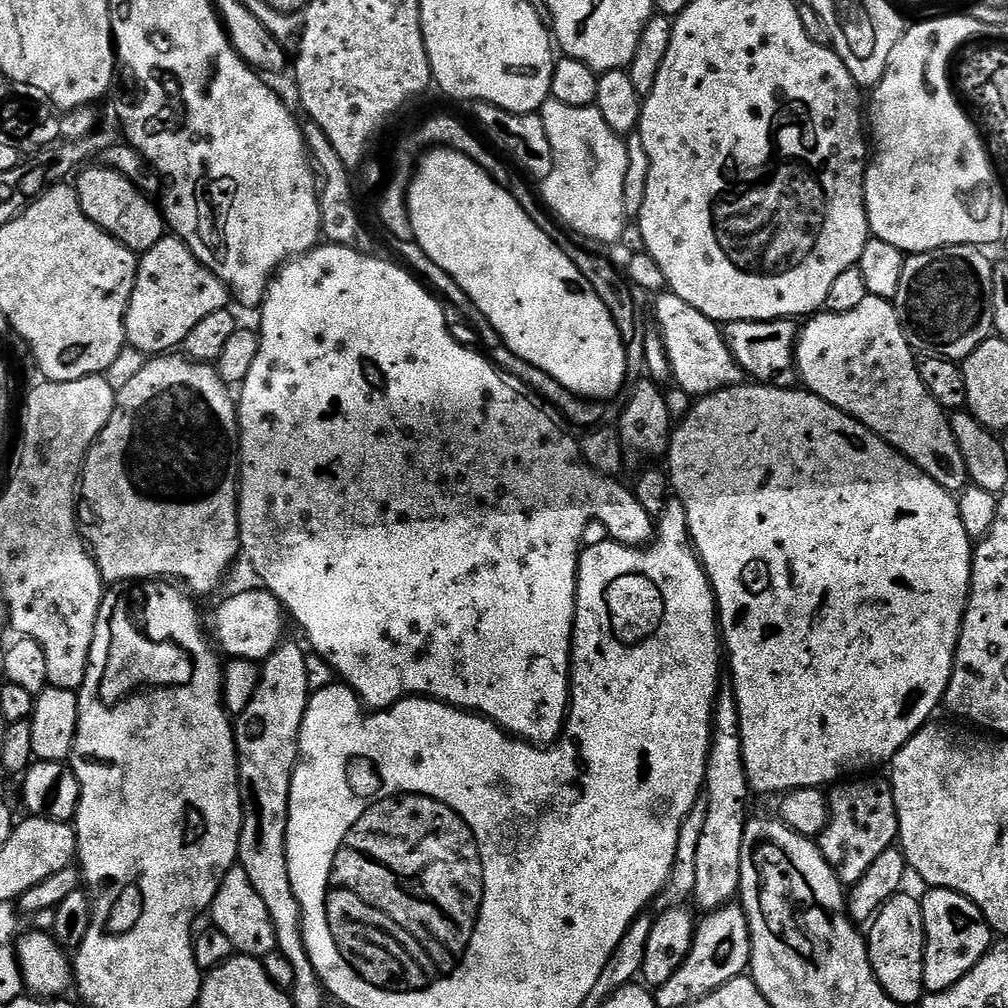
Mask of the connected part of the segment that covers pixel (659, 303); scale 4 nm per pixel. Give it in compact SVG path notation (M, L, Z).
M665 290L655 297L655 327L664 339L664 349L672 367L671 379L691 398L703 398L711 392L720 392L723 388L734 388L745 383L746 374L730 354L724 341L721 325L706 318L694 306L682 302L671 290Z

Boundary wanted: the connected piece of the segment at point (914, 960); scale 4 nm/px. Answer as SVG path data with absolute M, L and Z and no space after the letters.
M897 894L891 896L890 899L880 907L874 919L871 921L872 929L866 932L868 942L868 961L874 970L876 980L882 986L882 990L890 998L894 998L894 1002L898 1002L902 1006L919 1005L924 999L926 993L924 991L924 919L922 918L922 906L917 897L904 896L905 894Z

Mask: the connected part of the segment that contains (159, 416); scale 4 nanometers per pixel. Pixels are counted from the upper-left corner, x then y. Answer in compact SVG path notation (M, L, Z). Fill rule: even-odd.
M161 354L149 359L122 390L116 393L116 409L112 411L110 422L96 439L96 444L88 451L82 473L82 496L88 499L94 515L100 519L100 528L104 533L94 544L96 565L100 577L109 585L120 586L125 582L177 582L181 580L189 593L197 592L208 596L220 584L220 579L228 572L228 567L241 555L240 514L238 511L238 485L240 482L240 413L234 392L222 382L219 371L210 364L197 364L180 354Z

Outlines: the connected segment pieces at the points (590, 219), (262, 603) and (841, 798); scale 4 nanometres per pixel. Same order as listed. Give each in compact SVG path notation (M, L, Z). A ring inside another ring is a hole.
M550 98L540 107L538 115L546 126L546 138L550 138L552 151L552 169L542 182L545 200L543 203L548 211L561 224L571 228L577 237L585 241L597 240L600 244L618 243L624 236L624 219L626 219L622 186L626 183L627 143L617 136L614 130L610 130L610 126L606 126L606 120L594 106L590 108L566 106Z
M267 590L259 591L240 592L217 606L216 613L212 616L212 628L216 631L215 643L218 648L220 643L219 651L225 657L263 662L285 639L286 613L280 605L280 599Z
M852 778L837 783L827 793L828 824L818 837L820 853L826 862L830 862L834 874L845 886L857 884L870 866L874 866L878 854L893 847L900 835L891 783L887 779L864 779L868 778Z

